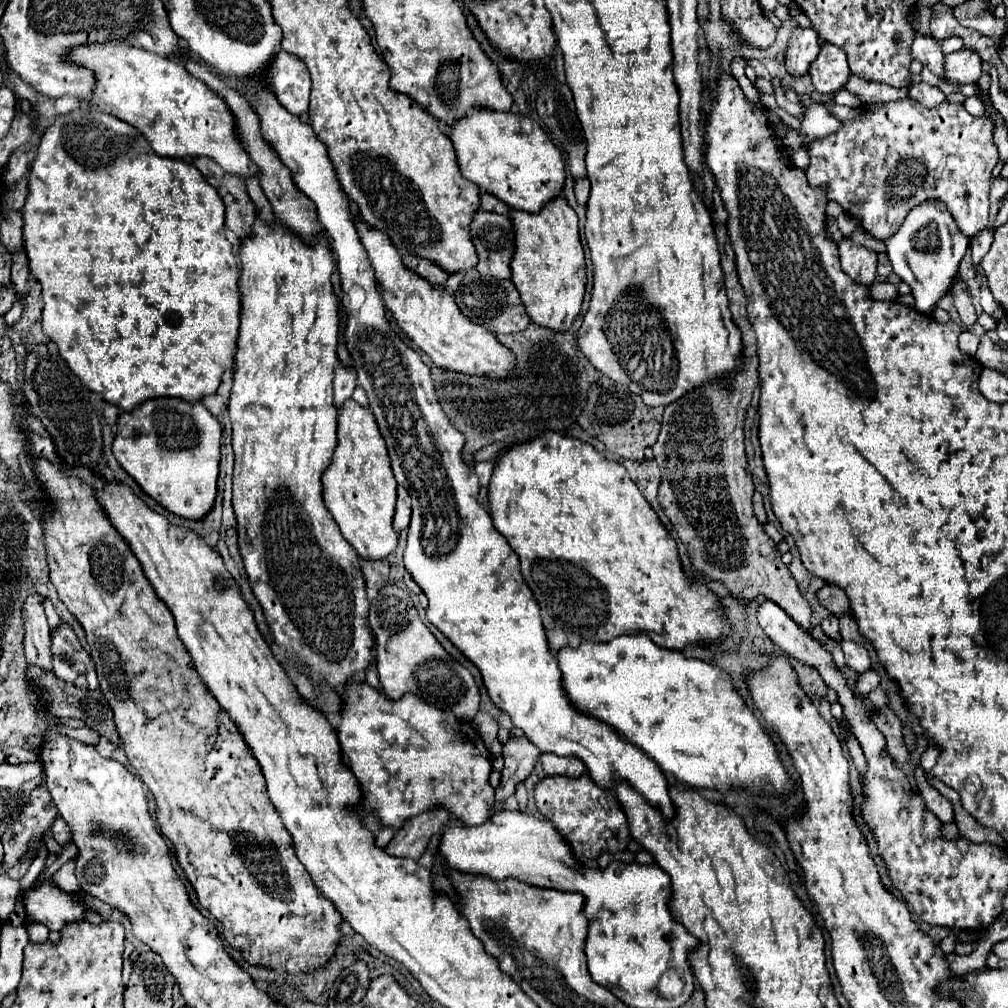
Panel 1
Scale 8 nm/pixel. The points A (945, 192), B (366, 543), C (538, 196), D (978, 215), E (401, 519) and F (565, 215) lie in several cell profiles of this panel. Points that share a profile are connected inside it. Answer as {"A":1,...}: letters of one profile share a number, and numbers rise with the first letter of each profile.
{"A":1,"B":2,"C":3,"D":1,"E":4,"F":5}

